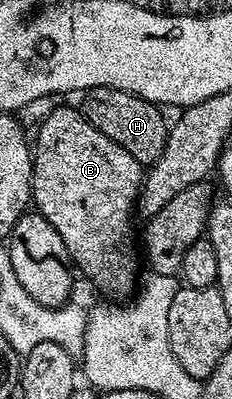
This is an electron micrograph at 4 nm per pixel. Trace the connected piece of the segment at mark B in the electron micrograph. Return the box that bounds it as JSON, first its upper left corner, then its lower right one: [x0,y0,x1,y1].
[30,105,144,299]

